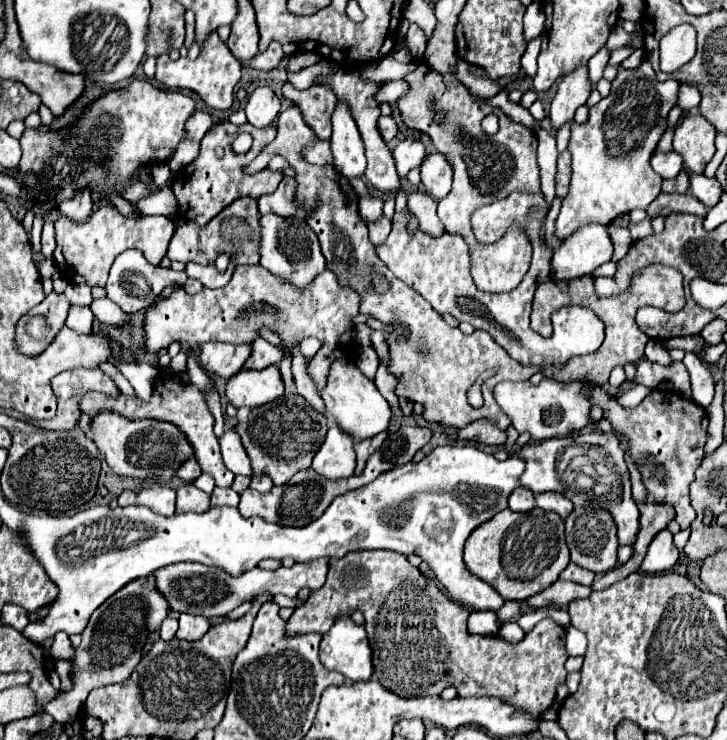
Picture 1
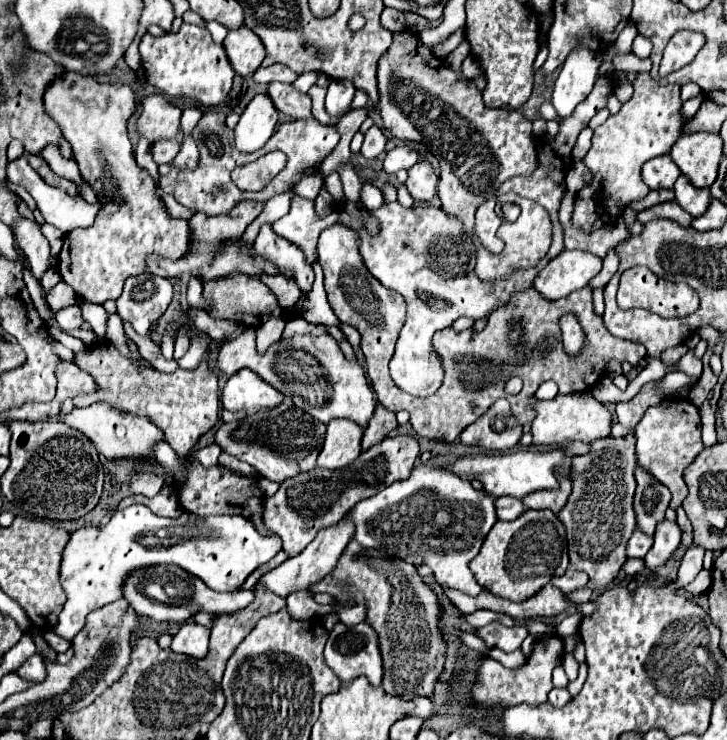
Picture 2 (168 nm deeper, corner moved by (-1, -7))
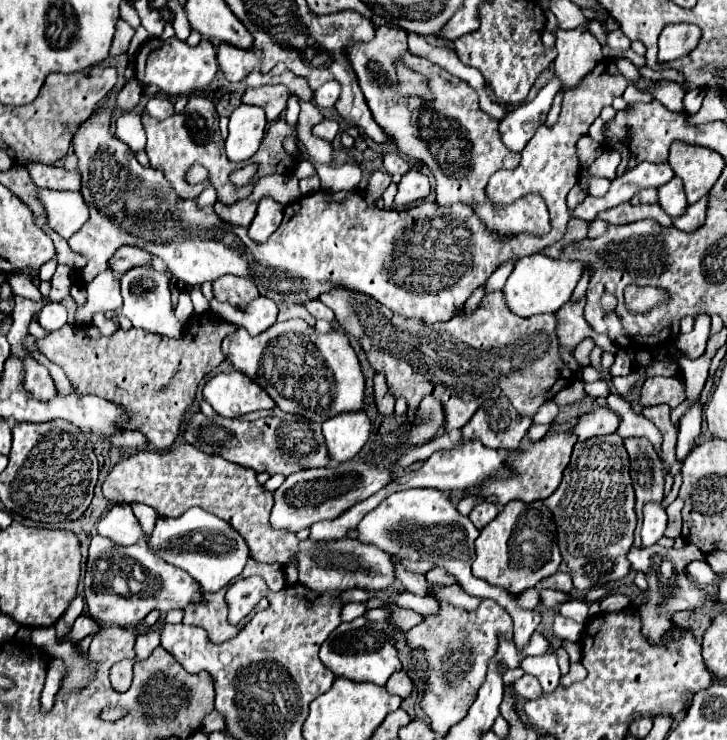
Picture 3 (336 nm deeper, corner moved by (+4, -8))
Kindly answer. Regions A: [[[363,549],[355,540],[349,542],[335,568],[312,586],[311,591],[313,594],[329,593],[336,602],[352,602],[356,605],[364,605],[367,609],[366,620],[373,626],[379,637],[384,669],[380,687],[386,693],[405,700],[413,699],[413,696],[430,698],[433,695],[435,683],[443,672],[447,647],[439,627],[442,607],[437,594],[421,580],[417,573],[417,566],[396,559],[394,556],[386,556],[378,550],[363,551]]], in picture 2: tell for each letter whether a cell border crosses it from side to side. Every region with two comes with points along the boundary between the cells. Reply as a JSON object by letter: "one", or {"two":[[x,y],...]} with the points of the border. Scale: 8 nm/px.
{"A":"one"}

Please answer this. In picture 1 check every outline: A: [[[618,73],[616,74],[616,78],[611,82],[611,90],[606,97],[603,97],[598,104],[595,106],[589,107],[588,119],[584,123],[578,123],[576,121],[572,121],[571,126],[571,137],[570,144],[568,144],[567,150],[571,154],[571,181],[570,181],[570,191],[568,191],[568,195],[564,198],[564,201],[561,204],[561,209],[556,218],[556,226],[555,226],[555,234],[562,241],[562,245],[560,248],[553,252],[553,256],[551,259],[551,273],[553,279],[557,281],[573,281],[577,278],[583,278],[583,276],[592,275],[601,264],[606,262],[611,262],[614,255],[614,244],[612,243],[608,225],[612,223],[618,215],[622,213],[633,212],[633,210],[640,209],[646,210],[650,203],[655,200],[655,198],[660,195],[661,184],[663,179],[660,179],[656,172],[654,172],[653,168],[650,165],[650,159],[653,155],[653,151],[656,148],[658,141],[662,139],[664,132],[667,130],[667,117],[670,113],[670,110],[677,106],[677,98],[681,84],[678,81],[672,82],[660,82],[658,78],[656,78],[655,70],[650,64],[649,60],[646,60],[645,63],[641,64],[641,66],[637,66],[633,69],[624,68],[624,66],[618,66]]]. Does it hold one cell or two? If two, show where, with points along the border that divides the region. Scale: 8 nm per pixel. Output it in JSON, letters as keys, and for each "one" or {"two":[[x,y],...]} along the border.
{"A":{"two":[[607,225],[597,222],[586,223],[561,240]]}}

